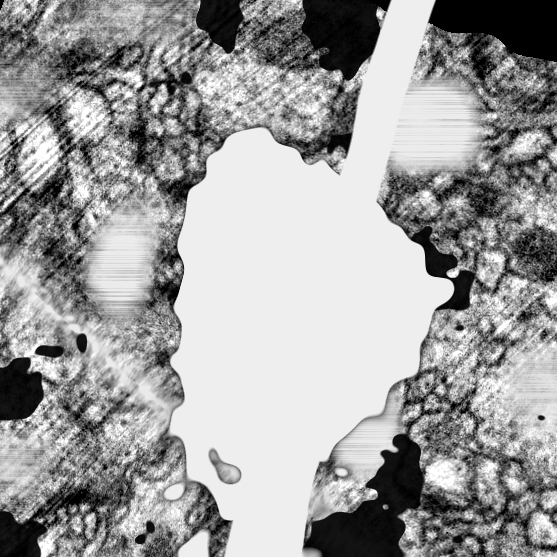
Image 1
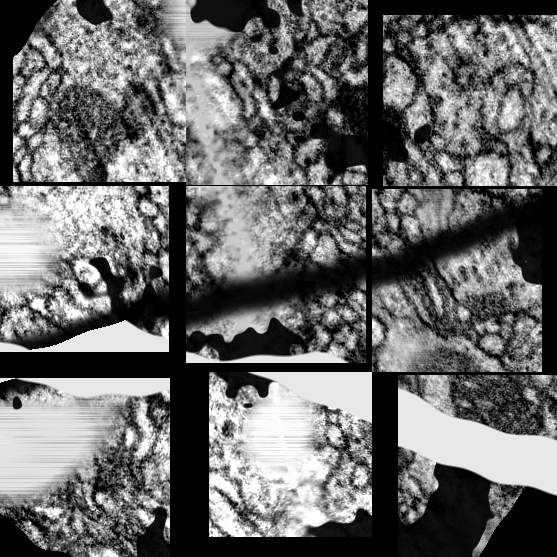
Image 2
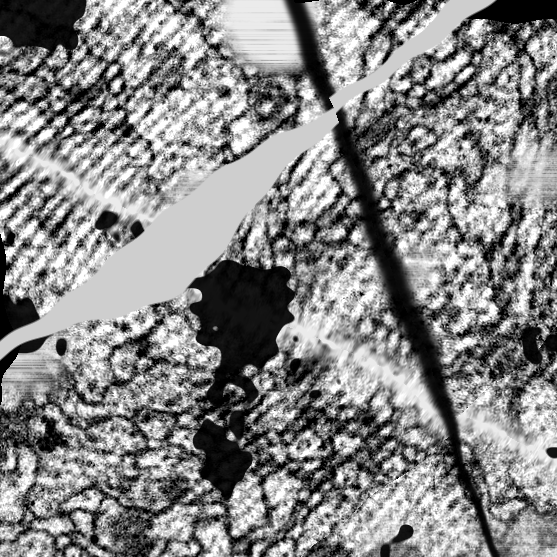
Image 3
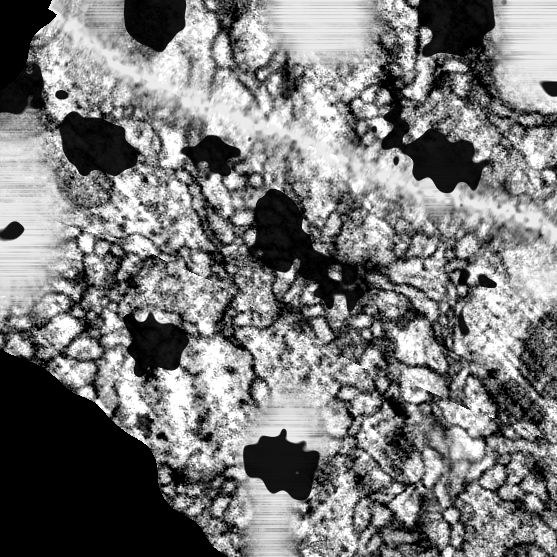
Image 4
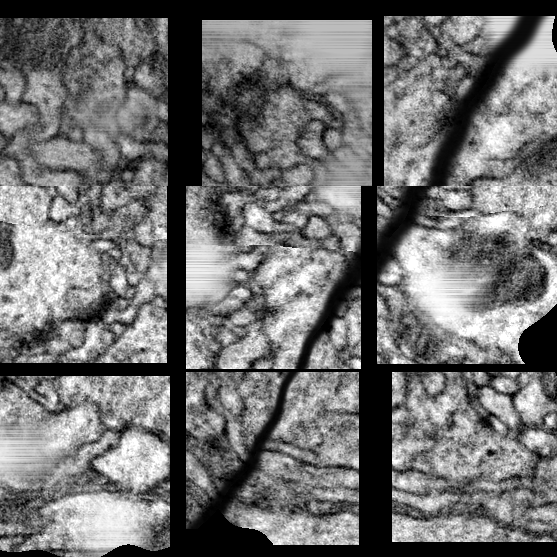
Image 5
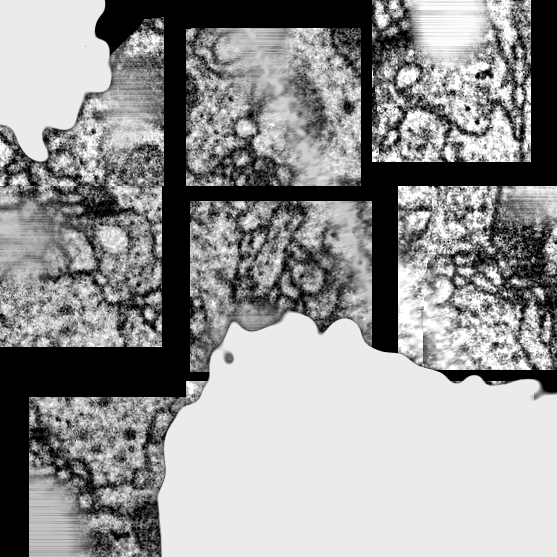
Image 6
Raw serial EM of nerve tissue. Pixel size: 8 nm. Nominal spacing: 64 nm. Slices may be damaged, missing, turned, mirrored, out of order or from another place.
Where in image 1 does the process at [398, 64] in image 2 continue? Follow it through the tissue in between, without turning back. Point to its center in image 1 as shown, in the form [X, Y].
[490, 352]

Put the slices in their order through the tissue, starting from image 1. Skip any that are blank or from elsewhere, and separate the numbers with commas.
1, 6, 4, 3, 5, 2

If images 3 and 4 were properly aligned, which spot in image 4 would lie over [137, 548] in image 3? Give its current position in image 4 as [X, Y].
[429, 509]

